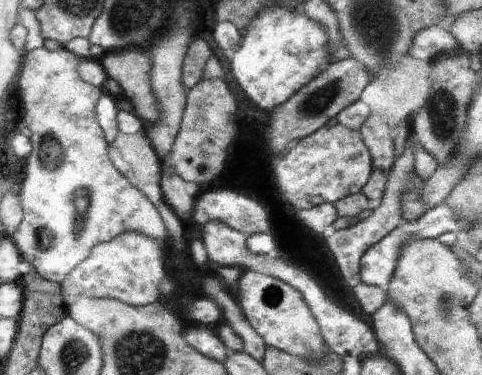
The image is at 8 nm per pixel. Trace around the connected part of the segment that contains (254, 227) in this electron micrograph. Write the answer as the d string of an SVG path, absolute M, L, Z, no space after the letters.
M203 187L197 197L194 205L195 217L191 217L195 219L197 227L202 227L211 220L221 221L248 236L273 232L266 207L243 193L229 188L205 191Z

